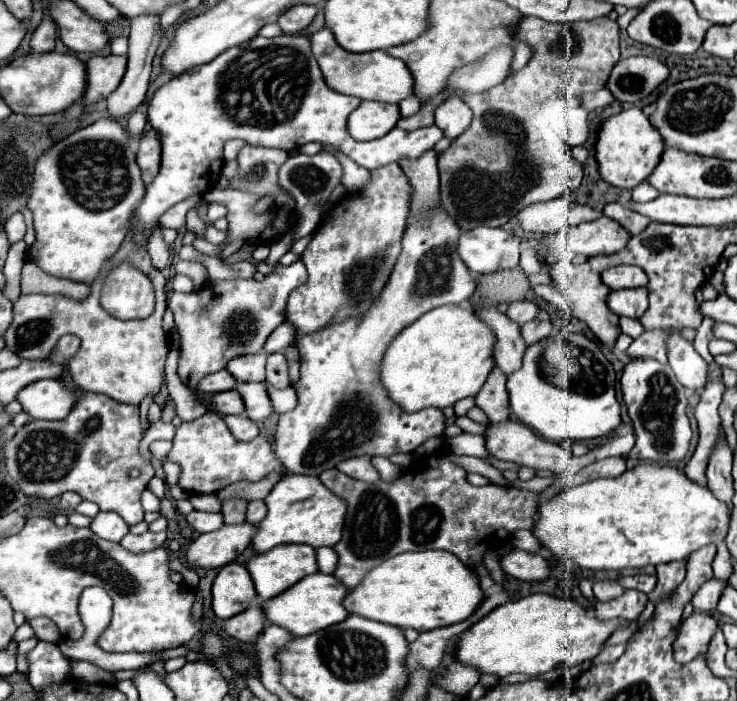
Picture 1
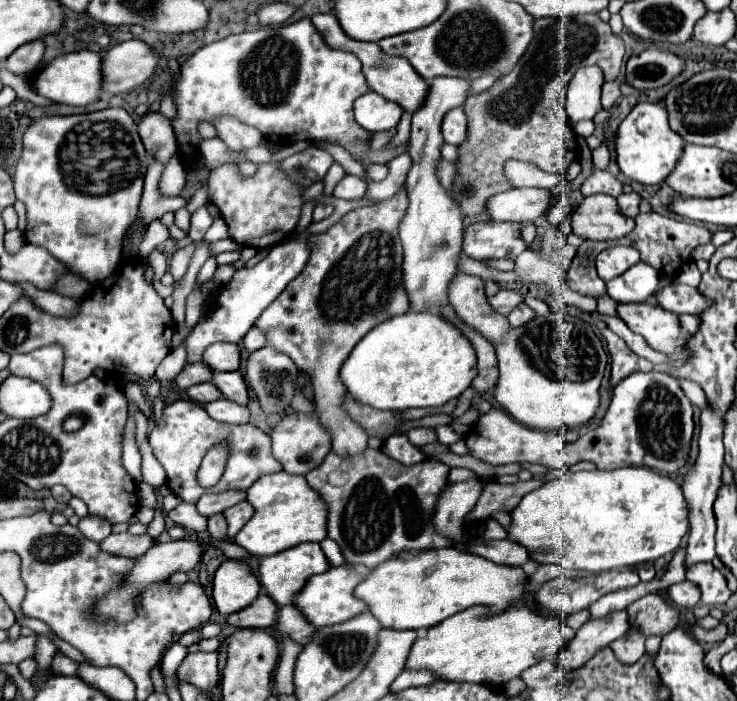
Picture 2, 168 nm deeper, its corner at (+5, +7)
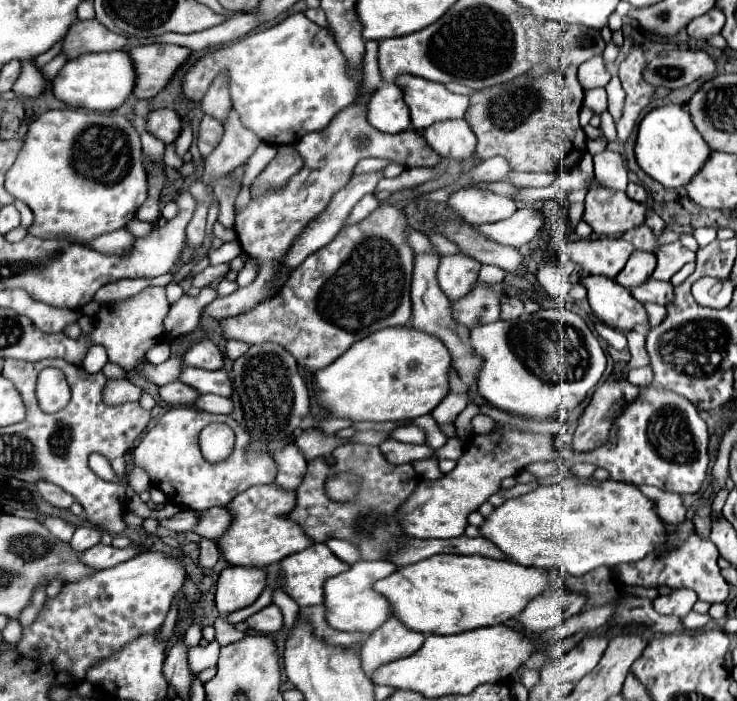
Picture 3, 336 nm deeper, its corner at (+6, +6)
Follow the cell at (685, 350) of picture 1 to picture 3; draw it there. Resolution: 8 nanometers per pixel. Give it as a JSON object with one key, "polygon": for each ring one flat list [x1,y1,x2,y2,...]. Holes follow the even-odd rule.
{"polygon":[[587,275,581,277,579,283,587,289,589,305,601,323,623,333,633,331,641,325,649,329,647,311,643,303,635,301,635,297,631,297,625,287,615,283,615,279]]}

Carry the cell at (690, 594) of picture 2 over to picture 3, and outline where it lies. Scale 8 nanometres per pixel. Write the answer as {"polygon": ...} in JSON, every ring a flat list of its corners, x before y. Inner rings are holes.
{"polygon":[[677,589,671,595,661,595,653,601,653,609,661,615,677,615,677,617,685,617,693,603,697,601,695,593,691,593,689,589]]}

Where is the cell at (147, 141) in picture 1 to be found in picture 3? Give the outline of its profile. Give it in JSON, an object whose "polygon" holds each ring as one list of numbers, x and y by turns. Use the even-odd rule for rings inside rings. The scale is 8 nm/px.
{"polygon":[[155,109,149,113,145,129,155,133,163,143,173,143,181,133,181,117,173,109]]}

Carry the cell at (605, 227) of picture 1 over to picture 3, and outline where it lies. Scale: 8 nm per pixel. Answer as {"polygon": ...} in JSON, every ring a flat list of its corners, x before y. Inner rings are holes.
{"polygon":[[595,187,585,197,583,219,597,235,619,235,645,223,647,203,637,203,625,191]]}

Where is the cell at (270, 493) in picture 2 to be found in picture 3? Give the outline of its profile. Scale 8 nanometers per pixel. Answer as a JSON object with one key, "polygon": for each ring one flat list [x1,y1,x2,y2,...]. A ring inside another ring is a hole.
{"polygon":[[277,485,253,486,237,495,226,507,233,515,227,531,215,539,221,555,229,565,269,567,281,559,307,549,313,541,299,533,297,525,287,521,287,513,295,503,295,493,283,493]]}

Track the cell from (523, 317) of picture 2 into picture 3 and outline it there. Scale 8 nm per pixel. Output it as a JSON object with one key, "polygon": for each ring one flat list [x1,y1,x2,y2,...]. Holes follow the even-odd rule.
{"polygon":[[501,295,501,319,515,319,523,313,523,301,517,297]]}

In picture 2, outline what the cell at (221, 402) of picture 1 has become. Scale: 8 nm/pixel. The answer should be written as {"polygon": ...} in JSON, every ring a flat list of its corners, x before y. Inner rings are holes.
{"polygon":[[212,382,196,384,196,386,188,388,188,390,186,390,186,394,188,394,188,398,190,398,190,400,196,400,198,404,208,404,208,402,214,402,214,400,222,398,220,390,218,390]]}

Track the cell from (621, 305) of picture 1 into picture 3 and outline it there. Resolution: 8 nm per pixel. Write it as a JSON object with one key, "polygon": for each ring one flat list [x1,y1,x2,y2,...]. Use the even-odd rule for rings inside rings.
{"polygon":[[633,251,627,265,623,267,623,271,615,277,615,281,627,289,641,285,643,281,647,281,647,277,651,277,655,269,655,255,649,251]]}

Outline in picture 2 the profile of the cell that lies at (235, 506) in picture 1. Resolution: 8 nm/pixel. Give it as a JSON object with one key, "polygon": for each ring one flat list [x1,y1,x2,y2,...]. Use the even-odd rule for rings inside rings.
{"polygon":[[214,514,208,518,208,532,214,536,214,538,226,538,226,518,224,514]]}

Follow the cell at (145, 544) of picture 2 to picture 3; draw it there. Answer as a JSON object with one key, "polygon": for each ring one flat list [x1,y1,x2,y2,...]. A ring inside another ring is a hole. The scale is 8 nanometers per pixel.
{"polygon":[[95,545,83,553,79,553,79,561,83,561,83,565,95,569,95,571,101,571,101,569,107,569,107,567,115,567,131,557,135,557,139,553,139,549,135,545,131,547,125,547,125,549,117,549,117,547,107,547,107,545]]}

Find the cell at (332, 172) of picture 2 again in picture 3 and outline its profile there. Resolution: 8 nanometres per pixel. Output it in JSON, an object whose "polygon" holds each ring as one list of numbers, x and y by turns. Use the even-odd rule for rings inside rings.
{"polygon":[[441,121,424,130,416,130,427,139,427,143,441,157,449,157,453,161,463,161,473,157,477,137,467,125,467,121]]}

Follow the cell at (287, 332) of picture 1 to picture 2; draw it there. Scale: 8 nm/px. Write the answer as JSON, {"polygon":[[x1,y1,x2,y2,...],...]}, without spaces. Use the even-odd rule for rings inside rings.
{"polygon":[[250,328,250,332,244,336,242,340,242,346,248,350,248,352,254,352,254,350,260,350,266,346,266,334,260,330,260,328]]}

